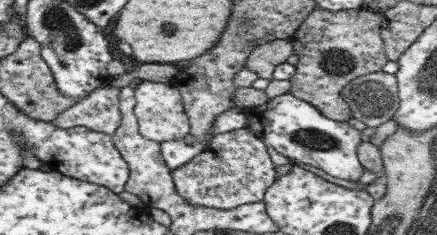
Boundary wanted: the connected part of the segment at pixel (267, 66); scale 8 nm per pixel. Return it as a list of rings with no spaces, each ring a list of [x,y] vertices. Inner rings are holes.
[[[276,39],[257,46],[246,59],[244,69],[255,72],[260,78],[273,80],[275,66],[286,62],[293,54],[293,44],[290,39]]]

